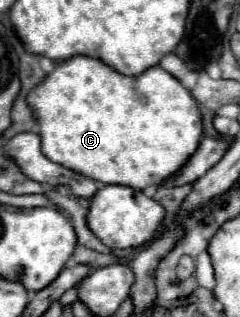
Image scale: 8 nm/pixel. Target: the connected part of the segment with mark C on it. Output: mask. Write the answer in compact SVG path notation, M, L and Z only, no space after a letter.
M71 56L55 64L55 70L31 88L25 100L39 124L43 154L53 162L103 184L123 184L135 190L159 186L189 160L203 136L201 112L195 98L161 66L151 66L141 76L123 76L101 60Z

